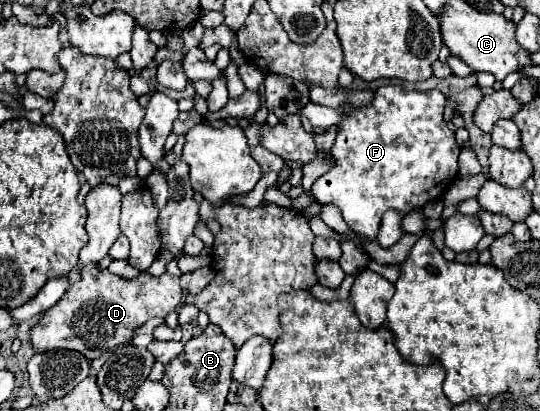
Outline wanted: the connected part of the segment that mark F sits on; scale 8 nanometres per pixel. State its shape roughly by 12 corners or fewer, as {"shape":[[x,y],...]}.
{"shape":[[439,90],[339,106],[335,168],[311,188],[377,240],[457,176]]}

